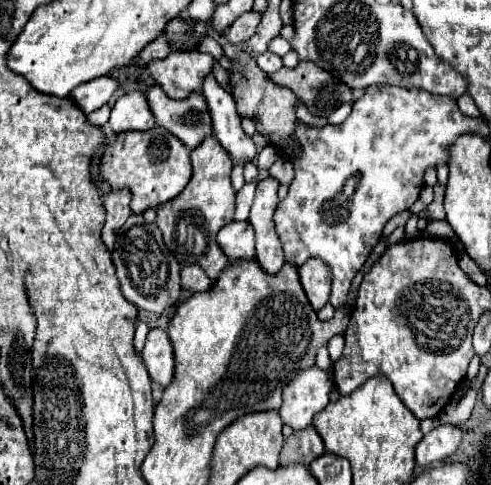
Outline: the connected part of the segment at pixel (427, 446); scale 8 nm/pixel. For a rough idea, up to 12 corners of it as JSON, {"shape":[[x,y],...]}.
{"shape":[[439,425],[415,445],[419,467],[453,455],[461,429]]}

